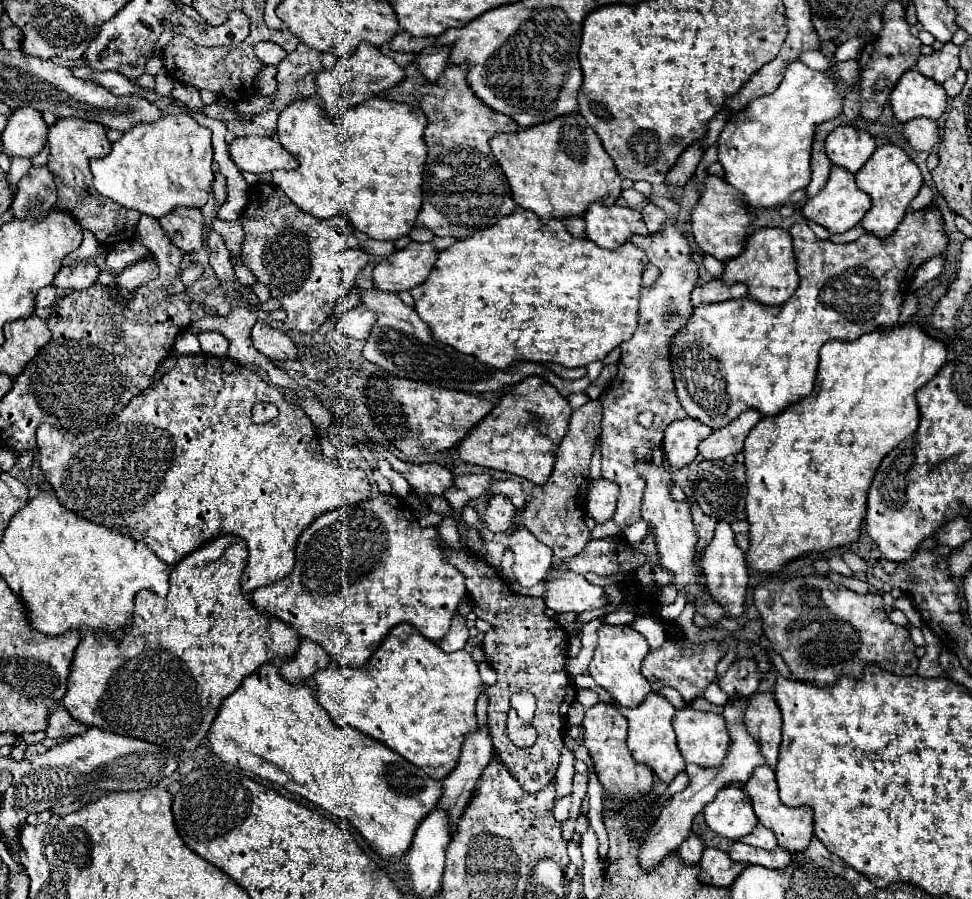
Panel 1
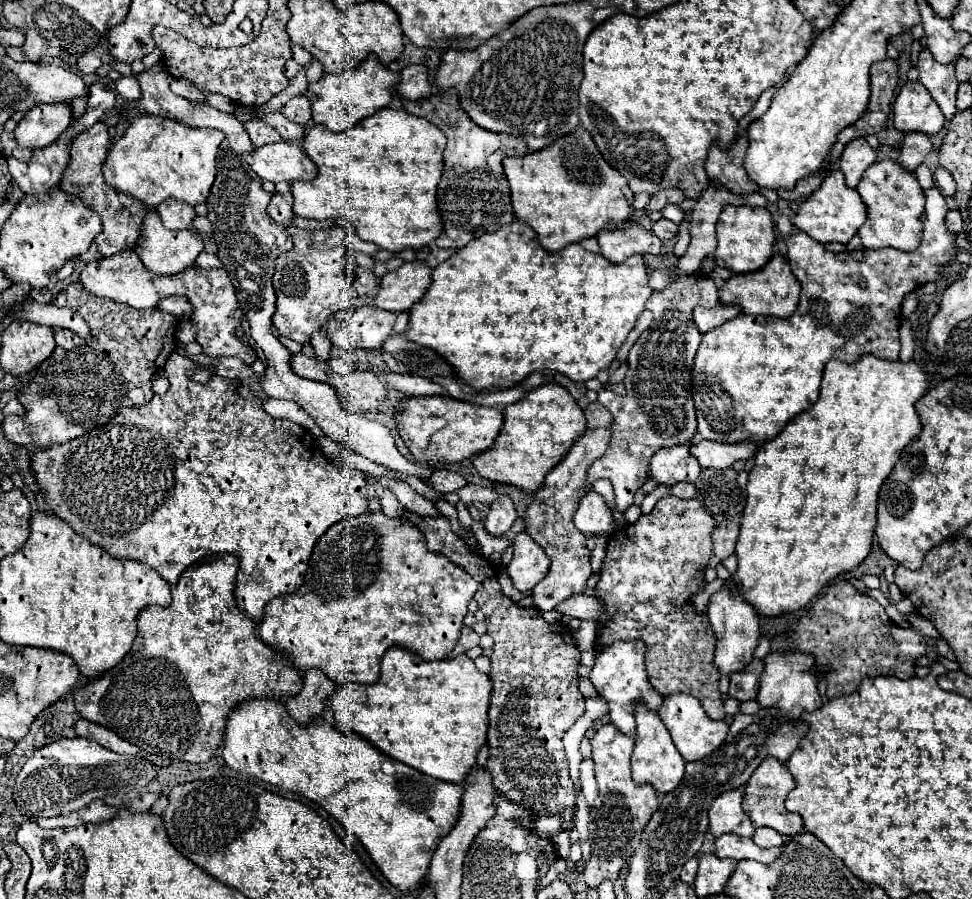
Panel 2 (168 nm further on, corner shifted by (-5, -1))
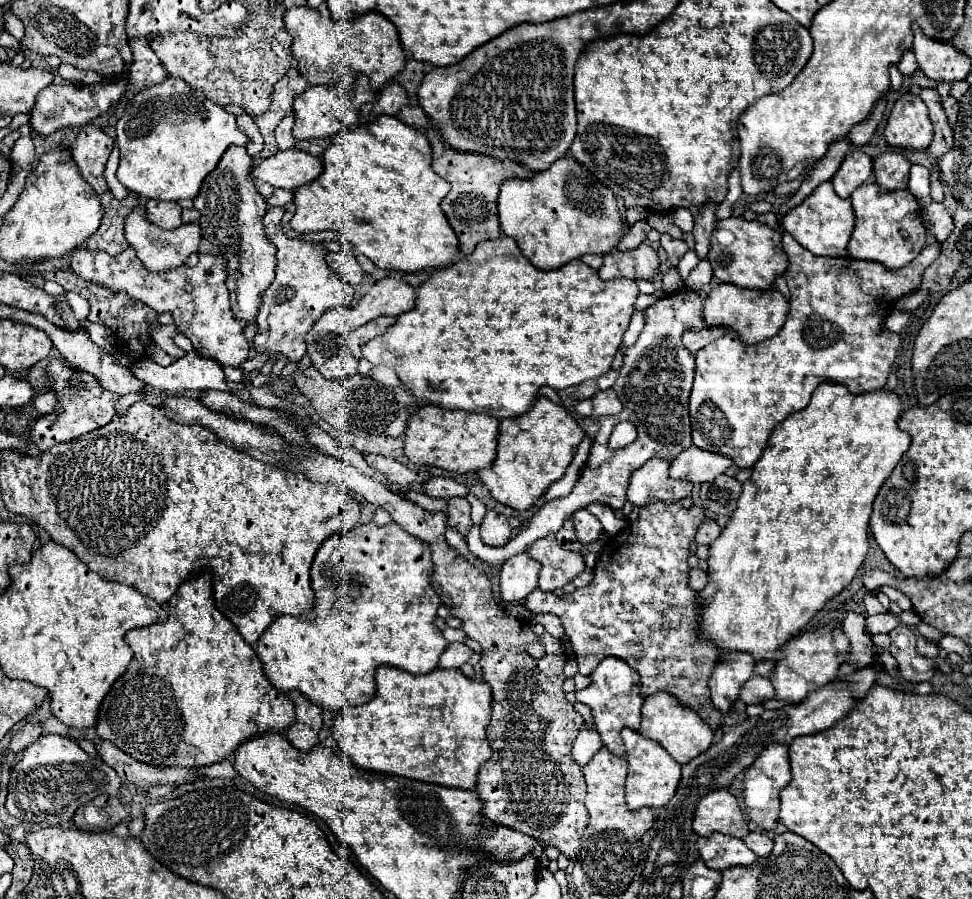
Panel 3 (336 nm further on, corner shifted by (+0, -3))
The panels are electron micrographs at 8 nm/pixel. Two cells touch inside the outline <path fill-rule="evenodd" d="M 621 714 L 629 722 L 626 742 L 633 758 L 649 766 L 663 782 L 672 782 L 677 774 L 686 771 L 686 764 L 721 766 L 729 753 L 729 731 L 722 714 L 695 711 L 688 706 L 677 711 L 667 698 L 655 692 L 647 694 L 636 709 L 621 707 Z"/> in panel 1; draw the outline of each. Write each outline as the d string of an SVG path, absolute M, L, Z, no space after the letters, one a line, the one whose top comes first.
M650 692L641 706L636 709L621 707L621 714L627 717L627 747L633 758L643 765L649 766L653 773L663 782L670 783L677 774L686 771L686 762L677 747L677 739L673 728L673 717L677 709L664 696Z
M684 707L673 717L673 728L677 739L677 747L686 764L696 764L703 768L721 766L730 749L729 731L727 731L722 714L700 712Z

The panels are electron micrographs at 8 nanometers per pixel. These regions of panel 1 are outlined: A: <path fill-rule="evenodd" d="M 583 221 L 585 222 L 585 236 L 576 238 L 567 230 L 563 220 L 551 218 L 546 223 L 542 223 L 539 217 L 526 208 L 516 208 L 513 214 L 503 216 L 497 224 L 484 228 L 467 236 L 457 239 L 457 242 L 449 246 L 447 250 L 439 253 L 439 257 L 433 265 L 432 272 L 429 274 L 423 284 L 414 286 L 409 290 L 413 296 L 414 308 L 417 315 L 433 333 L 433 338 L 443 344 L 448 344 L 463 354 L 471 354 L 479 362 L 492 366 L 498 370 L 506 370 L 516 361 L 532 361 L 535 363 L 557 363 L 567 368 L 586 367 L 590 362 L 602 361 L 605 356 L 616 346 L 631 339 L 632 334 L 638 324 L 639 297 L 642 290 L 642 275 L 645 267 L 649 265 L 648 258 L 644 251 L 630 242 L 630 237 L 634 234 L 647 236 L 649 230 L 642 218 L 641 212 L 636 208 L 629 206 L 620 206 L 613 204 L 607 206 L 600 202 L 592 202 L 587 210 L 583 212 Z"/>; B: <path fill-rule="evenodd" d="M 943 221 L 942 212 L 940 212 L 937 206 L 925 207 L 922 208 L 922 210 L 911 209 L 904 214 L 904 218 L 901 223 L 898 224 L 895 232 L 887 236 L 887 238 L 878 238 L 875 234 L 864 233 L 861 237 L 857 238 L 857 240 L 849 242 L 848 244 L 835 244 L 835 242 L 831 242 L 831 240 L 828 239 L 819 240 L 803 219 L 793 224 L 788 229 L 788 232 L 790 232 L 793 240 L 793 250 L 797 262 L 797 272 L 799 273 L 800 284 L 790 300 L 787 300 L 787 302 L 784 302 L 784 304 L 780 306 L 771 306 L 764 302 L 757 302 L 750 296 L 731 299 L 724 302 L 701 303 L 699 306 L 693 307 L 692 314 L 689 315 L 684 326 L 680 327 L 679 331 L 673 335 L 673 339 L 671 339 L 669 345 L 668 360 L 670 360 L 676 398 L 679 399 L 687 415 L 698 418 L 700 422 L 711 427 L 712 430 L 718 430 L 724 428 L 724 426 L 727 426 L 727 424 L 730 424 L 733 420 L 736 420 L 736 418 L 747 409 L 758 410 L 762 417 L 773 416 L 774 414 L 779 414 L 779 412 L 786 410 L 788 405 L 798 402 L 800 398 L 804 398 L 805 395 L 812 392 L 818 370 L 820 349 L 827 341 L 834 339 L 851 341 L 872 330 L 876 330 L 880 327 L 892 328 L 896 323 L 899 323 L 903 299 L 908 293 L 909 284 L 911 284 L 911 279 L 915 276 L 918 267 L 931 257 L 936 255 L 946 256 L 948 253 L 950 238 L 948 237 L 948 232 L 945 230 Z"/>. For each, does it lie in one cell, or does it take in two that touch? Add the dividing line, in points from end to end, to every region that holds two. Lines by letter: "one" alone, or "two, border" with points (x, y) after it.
A: two, border (585, 237), (606, 248), (613, 248), (625, 241), (629, 241)
B: one

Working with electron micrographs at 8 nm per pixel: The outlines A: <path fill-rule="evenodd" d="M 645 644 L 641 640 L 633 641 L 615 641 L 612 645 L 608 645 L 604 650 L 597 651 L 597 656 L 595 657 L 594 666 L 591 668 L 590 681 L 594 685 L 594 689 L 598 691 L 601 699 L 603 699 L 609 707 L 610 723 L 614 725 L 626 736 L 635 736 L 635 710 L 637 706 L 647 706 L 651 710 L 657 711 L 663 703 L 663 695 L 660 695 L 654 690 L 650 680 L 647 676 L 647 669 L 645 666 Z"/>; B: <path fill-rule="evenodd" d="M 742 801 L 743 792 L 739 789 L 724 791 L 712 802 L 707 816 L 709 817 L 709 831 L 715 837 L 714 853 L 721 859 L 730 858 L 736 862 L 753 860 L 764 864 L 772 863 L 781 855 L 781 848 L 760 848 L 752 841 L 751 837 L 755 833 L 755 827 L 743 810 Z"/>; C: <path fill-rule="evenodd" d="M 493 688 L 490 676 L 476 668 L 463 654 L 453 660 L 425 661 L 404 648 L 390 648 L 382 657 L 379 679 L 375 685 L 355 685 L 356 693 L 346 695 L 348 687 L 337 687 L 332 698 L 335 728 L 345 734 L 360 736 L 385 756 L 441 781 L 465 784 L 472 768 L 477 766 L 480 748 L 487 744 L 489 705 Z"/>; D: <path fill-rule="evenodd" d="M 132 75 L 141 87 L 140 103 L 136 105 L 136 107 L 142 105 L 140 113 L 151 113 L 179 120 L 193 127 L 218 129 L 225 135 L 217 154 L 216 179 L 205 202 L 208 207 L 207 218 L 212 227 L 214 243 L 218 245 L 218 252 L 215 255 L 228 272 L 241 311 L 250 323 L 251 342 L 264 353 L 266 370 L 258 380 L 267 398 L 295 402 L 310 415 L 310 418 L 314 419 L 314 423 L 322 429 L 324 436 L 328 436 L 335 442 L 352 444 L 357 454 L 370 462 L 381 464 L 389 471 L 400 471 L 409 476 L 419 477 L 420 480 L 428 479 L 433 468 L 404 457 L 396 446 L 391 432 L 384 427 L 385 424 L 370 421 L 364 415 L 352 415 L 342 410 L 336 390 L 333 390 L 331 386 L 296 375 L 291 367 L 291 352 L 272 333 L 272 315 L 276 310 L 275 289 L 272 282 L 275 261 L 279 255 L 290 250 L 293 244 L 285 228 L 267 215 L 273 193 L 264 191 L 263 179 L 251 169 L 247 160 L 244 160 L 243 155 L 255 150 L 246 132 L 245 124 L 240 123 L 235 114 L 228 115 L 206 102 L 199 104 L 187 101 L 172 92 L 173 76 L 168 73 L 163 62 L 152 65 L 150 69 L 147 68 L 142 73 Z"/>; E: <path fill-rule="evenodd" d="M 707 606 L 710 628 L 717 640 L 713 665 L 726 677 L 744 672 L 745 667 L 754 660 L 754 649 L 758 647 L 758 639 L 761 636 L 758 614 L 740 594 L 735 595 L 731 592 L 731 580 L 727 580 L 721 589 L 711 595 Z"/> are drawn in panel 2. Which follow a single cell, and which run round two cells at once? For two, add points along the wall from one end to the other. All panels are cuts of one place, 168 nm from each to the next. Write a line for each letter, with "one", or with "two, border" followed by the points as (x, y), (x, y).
A: one
B: two, border (715, 838), (725, 833), (748, 836), (750, 838)
C: one
D: one
E: one

